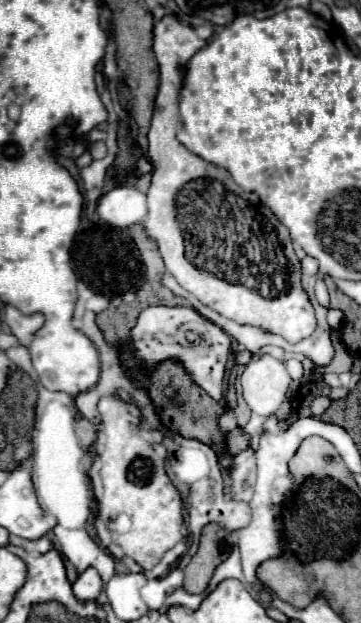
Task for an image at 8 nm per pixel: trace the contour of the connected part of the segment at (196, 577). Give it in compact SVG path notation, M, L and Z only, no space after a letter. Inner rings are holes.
M209 523L203 529L201 543L191 563L185 567L185 583L183 589L187 593L203 593L213 577L215 567L223 561L223 553L219 549L219 541L225 537L225 531L217 523Z

